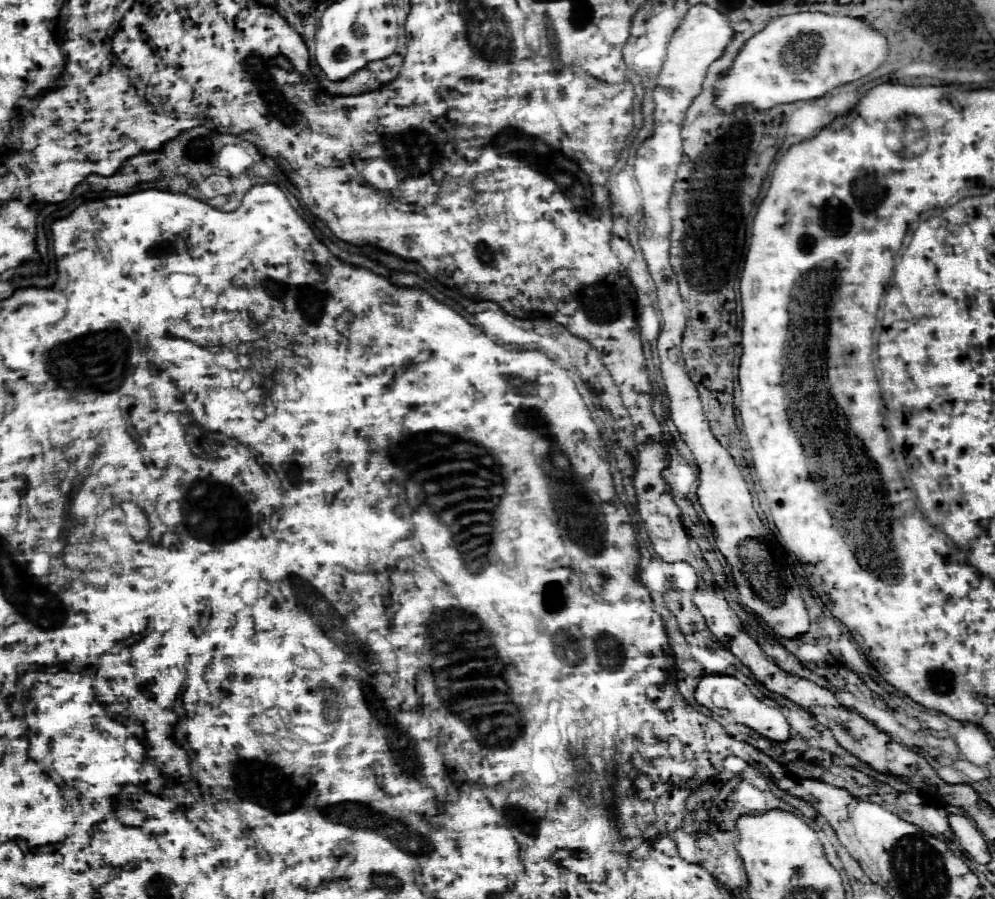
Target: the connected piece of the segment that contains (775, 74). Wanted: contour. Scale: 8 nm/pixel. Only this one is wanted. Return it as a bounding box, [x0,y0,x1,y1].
[714,12,888,112]

